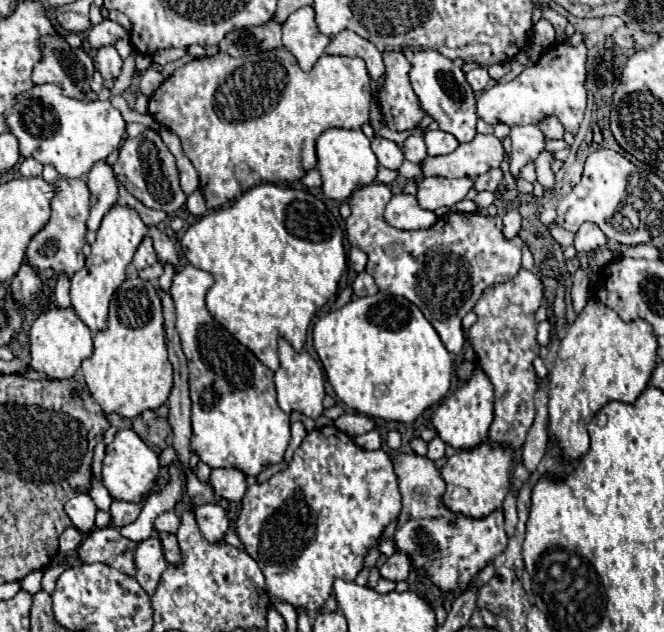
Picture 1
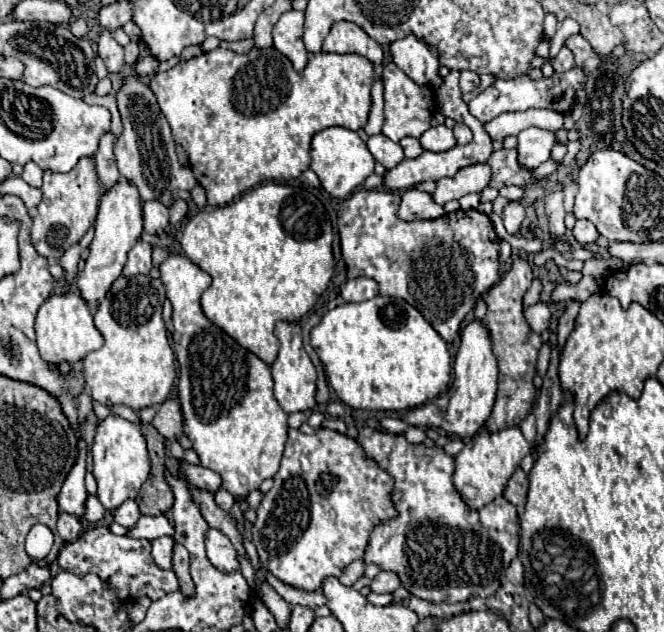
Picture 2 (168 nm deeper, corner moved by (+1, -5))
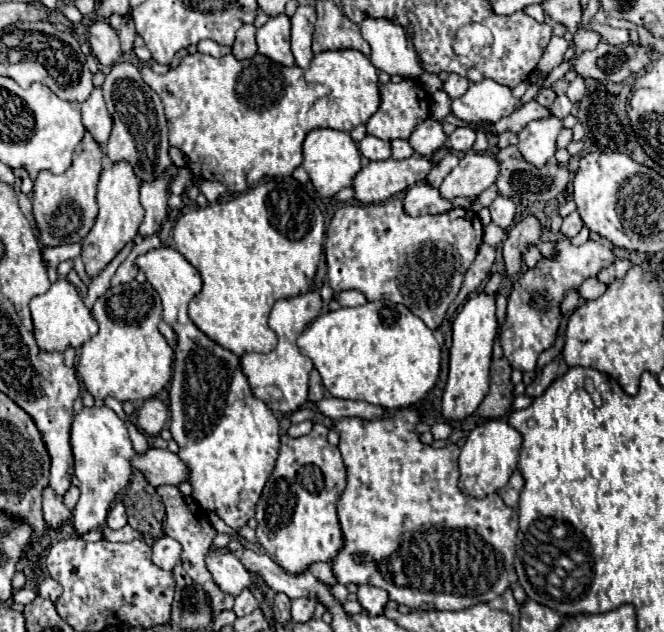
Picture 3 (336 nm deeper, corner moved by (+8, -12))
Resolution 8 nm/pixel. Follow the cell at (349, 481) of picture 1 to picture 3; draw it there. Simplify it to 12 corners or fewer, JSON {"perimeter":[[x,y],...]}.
{"perimeter":[[314,424],[282,436],[258,544],[304,572],[340,550],[346,468]]}

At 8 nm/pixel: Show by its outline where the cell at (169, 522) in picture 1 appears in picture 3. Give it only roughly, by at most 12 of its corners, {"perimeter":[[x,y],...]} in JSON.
{"perimeter":[[128,524],[120,530],[104,526],[102,536],[108,542],[130,542],[140,538]]}

